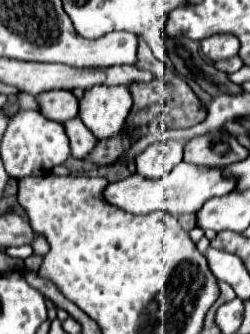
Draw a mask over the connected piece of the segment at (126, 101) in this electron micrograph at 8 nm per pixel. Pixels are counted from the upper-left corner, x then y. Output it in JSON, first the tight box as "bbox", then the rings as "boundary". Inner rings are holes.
{"bbox":[79,86,133,138],"boundary":[[[91,86],[79,98],[79,118],[97,138],[117,134],[133,106],[127,86]]]}

